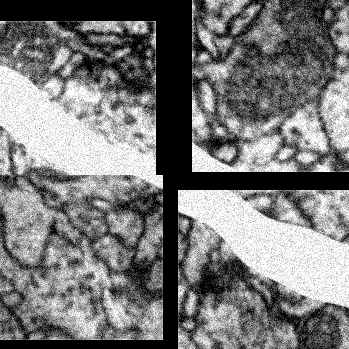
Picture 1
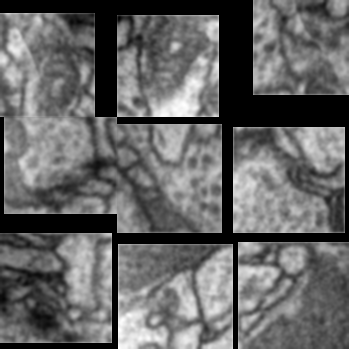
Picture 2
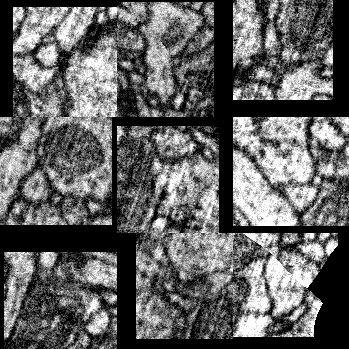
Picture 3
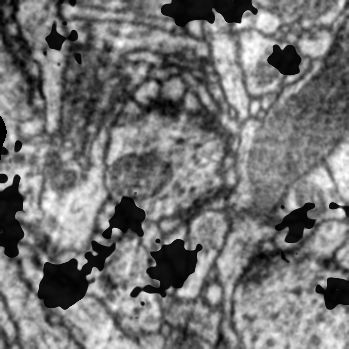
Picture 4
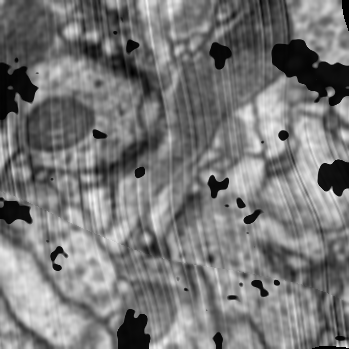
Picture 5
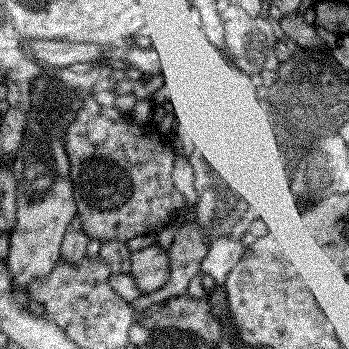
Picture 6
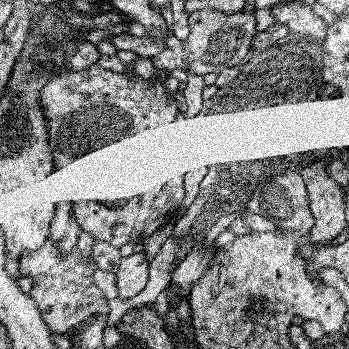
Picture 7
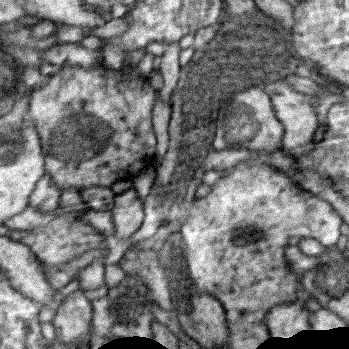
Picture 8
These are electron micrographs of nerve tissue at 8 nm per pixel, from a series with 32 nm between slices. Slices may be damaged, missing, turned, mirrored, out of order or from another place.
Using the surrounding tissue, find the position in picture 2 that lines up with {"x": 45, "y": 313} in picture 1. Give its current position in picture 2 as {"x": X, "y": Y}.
{"x": 176, "y": 213}

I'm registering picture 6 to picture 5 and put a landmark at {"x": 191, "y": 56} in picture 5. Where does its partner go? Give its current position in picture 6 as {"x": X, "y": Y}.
{"x": 269, "y": 89}

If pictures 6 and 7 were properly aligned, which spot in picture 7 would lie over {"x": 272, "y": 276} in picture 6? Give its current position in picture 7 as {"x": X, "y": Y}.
{"x": 243, "y": 300}

